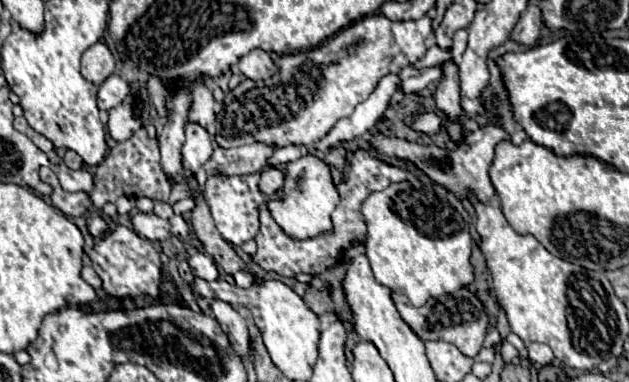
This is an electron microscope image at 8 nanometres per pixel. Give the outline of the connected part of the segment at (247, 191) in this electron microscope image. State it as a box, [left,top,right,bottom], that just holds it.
[203,174,265,246]

